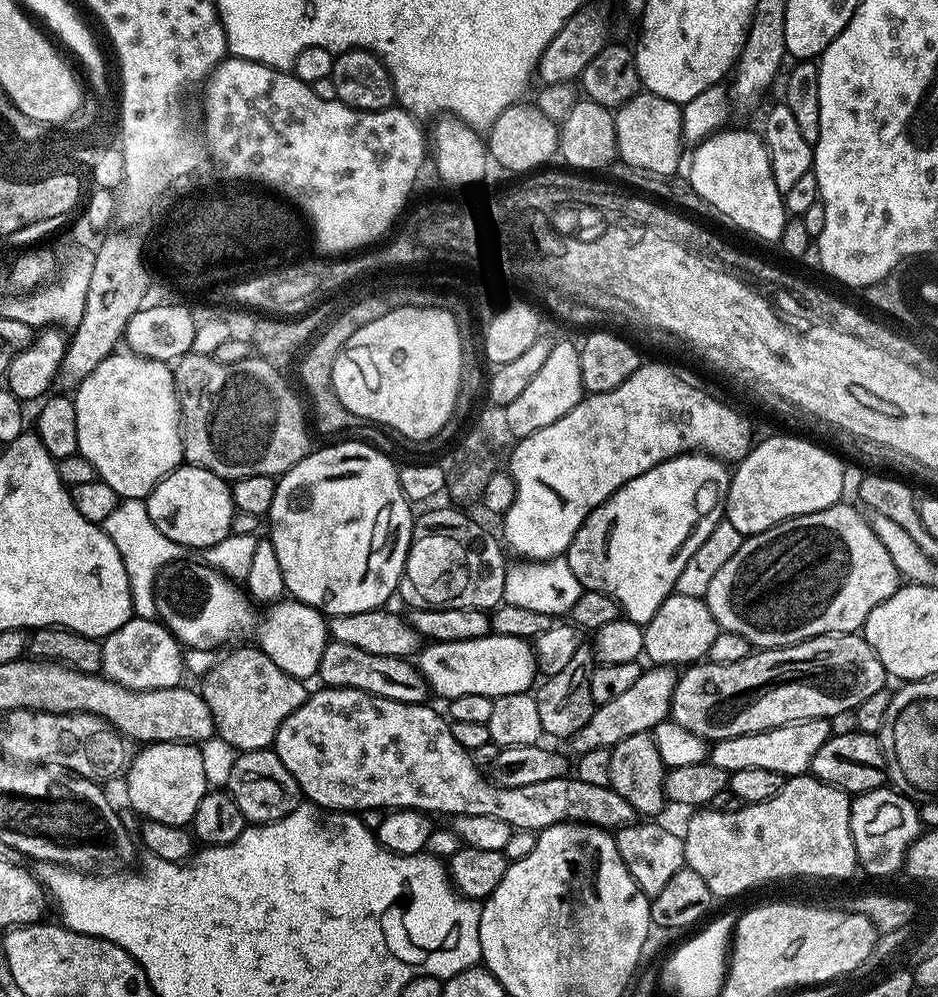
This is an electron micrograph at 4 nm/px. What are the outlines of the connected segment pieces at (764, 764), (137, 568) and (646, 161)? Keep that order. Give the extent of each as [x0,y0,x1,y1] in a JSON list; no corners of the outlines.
[[710,720,832,778],[102,499,184,616],[614,90,686,177]]

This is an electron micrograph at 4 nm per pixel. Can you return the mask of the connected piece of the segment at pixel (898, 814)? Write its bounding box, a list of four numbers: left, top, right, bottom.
[850,786,920,876]

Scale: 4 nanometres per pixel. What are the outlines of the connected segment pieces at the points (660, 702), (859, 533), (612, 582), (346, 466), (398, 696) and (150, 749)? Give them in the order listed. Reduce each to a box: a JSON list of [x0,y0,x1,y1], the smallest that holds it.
[[570,666,678,754],[706,502,902,650],[566,451,730,625],[266,440,414,618],[318,639,430,704],[126,741,210,825]]

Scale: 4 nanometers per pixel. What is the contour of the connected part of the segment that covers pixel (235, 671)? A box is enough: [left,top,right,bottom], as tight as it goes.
[198,646,308,753]

